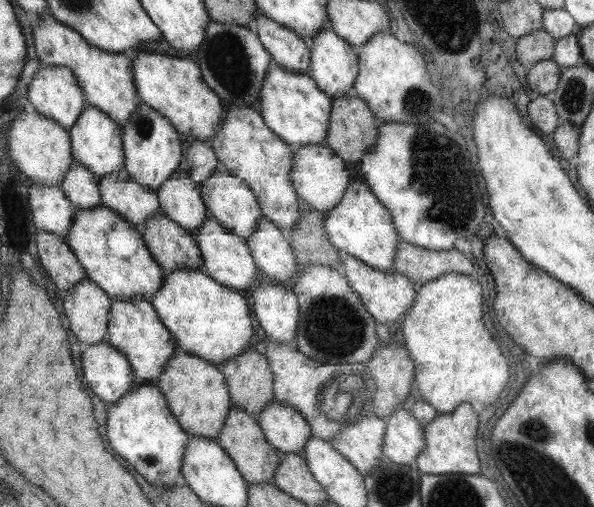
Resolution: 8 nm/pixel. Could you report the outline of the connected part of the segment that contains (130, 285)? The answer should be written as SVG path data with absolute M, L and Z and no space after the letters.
M108 208L77 210L65 241L85 269L86 278L100 287L110 300L140 297L150 301L164 283L165 273L145 246L137 226Z

